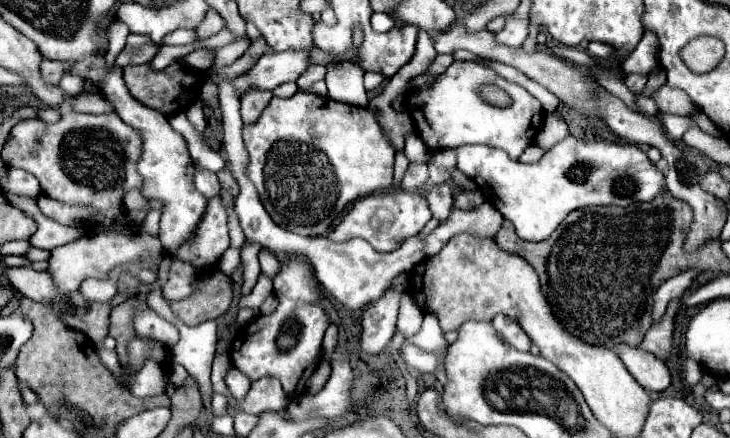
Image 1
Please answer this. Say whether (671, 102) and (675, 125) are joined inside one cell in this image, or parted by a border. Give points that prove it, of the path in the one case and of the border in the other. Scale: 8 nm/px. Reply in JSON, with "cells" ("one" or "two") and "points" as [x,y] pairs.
{"cells":"two","points":[[660,111],[662,113],[671,113],[681,116],[692,117]]}

